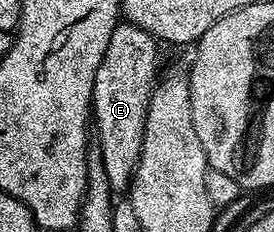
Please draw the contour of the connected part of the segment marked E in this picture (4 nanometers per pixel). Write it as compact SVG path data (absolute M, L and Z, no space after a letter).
M121 21L114 28L114 32L110 36L110 44L106 44L106 56L102 56L102 64L98 64L98 72L94 72L94 88L92 89L92 118L94 119L94 138L98 143L98 149L102 156L102 164L104 165L104 171L106 172L106 180L110 184L110 188L113 192L120 192L120 190L127 191L132 185L132 177L136 171L136 165L140 159L140 153L142 152L142 136L146 132L146 112L148 111L148 105L152 99L153 89L158 81L158 73L156 74L156 46L158 47L158 40L150 32L146 32L142 28L138 28L134 24L130 24L126 21Z

